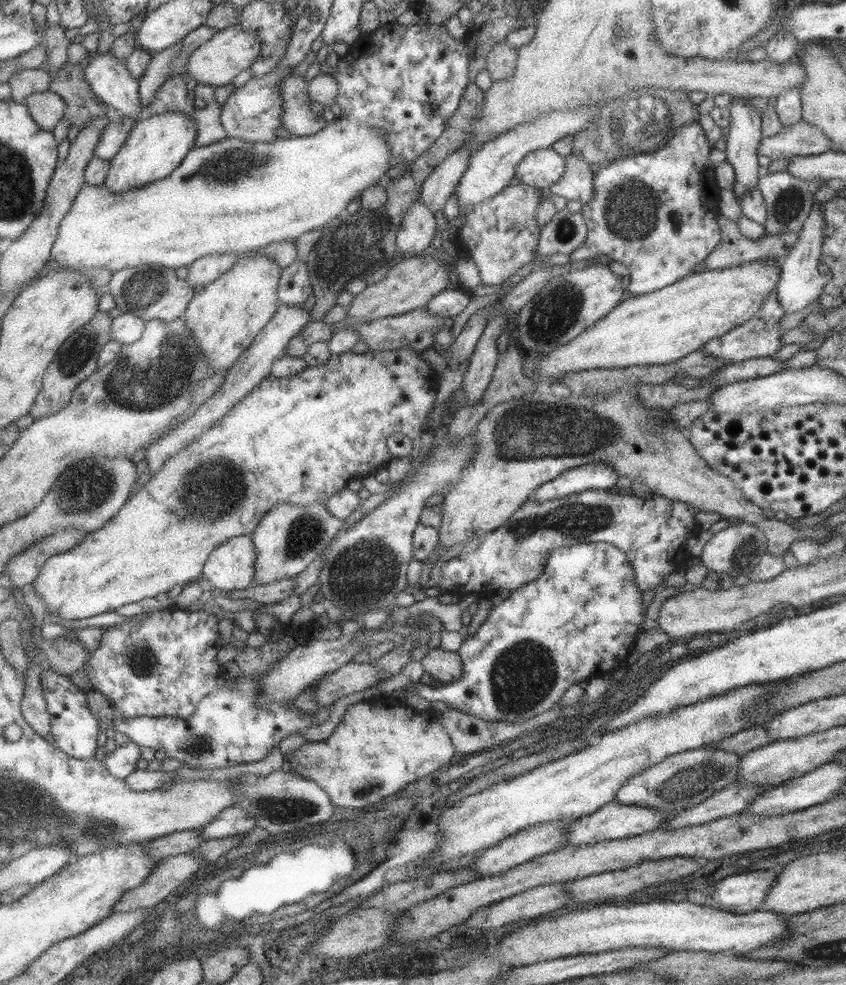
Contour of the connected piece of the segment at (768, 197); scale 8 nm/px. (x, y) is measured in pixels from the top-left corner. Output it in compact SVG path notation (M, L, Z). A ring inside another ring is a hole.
M779 170L773 173L760 173L756 188L759 189L766 206L766 219L763 224L766 234L799 231L813 206L812 194L819 190L823 183L822 181L795 178L786 170Z

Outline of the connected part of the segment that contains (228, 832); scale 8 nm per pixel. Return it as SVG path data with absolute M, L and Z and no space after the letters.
M235 806L224 808L217 819L205 828L197 829L197 833L201 833L203 839L222 839L251 832L255 826L259 825L254 816L245 812L241 806Z

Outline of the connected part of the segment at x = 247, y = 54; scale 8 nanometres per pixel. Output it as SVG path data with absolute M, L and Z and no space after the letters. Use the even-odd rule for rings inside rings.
M238 25L221 29L209 42L191 54L184 73L189 74L196 84L209 84L215 88L231 84L243 70L250 69L254 61L262 55L262 46L262 40L254 32L247 32Z

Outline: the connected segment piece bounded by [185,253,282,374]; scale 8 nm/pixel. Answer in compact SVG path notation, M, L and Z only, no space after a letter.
M251 253L191 299L185 318L213 371L224 374L235 366L273 318L279 307L277 292L281 272L282 267L267 255Z

